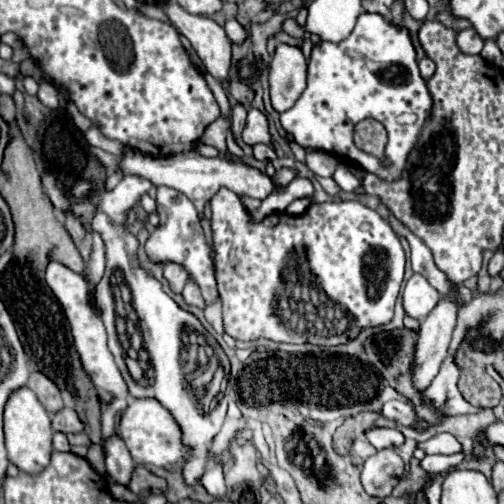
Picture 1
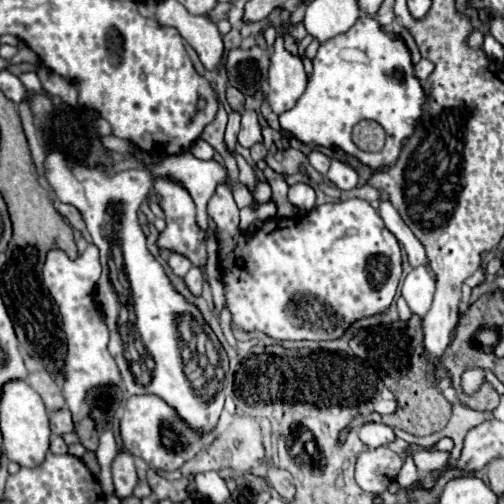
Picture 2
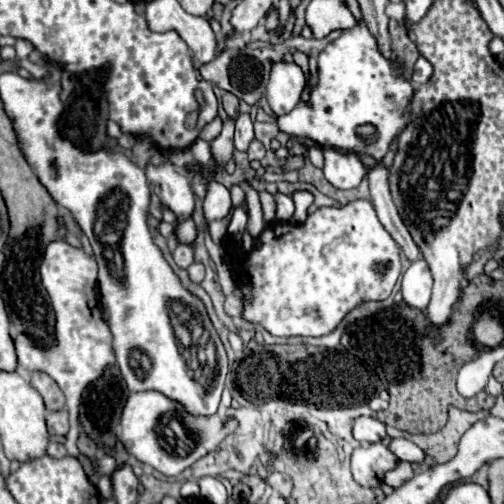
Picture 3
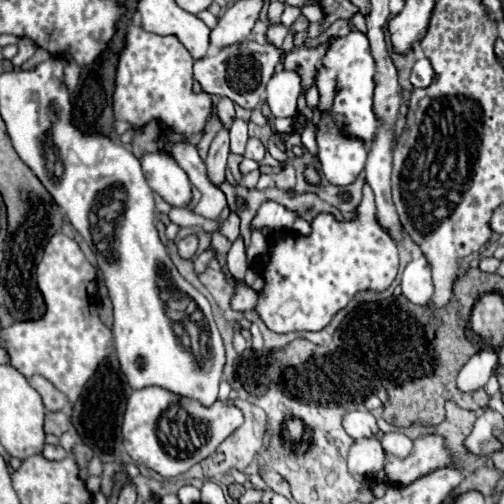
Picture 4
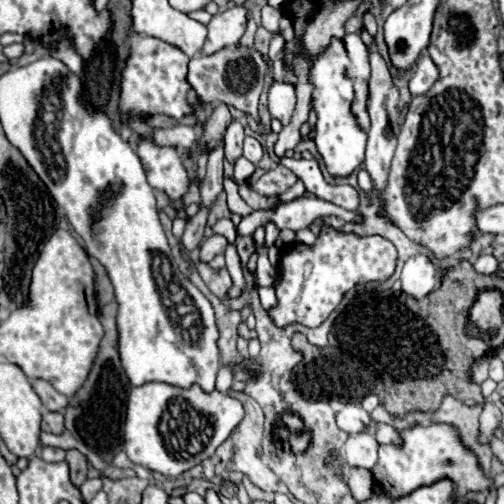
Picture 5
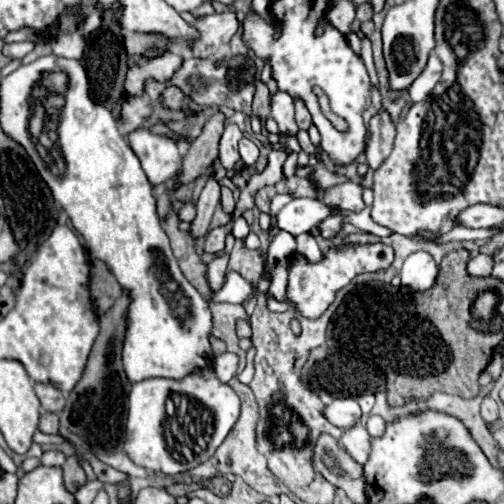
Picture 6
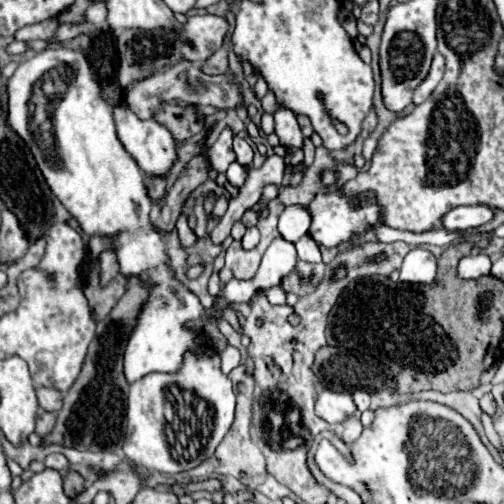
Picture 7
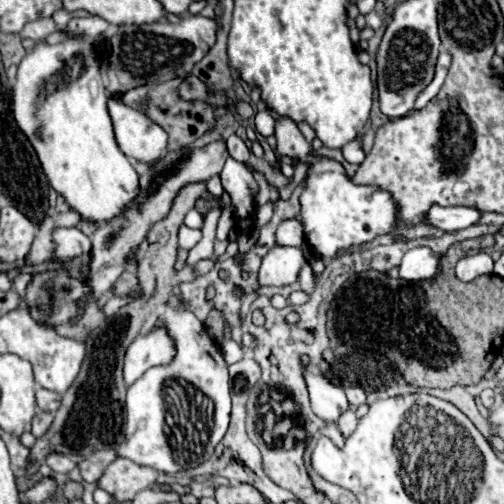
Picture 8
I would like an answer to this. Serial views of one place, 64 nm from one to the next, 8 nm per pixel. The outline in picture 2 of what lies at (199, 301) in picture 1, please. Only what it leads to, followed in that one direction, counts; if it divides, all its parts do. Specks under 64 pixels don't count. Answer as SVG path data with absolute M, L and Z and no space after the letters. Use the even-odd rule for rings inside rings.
M192 266L190 270L188 270L188 274L184 276L184 280L186 280L186 286L194 292L194 294L200 294L202 292L202 284L204 284L204 276L202 276L202 272L200 272L200 268L196 268L196 266Z

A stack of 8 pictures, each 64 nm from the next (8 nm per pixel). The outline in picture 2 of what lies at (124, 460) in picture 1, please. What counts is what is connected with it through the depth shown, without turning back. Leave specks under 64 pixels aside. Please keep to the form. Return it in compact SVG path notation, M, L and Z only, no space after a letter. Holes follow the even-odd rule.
M118 452L118 456L112 462L112 478L116 496L120 500L132 496L132 490L136 486L136 468L132 462L132 456L128 452Z

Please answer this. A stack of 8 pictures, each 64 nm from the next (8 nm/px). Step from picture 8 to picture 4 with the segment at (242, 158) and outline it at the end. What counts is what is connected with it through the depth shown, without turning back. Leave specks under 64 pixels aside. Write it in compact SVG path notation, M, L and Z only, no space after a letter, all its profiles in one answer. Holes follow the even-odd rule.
M248 138L248 144L246 144L246 152L244 152L244 158L252 158L256 162L260 162L266 154L266 148L264 144L258 140L258 138Z

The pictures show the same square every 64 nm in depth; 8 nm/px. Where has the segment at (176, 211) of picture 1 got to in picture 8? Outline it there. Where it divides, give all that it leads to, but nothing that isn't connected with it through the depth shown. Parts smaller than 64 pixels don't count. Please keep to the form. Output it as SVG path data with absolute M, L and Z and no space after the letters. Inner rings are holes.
M116 96L108 98L108 112L114 124L116 144L130 160L154 164L166 154L168 134L142 112L128 108Z

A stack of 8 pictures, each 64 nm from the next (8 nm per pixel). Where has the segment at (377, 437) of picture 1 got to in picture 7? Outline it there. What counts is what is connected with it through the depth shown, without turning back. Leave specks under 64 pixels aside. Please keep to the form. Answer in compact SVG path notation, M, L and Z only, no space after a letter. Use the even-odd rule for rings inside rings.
M322 388L316 392L316 414L326 420L328 424L336 426L340 424L346 416L352 416L356 412L356 406L350 398L348 392L334 392L330 388Z

